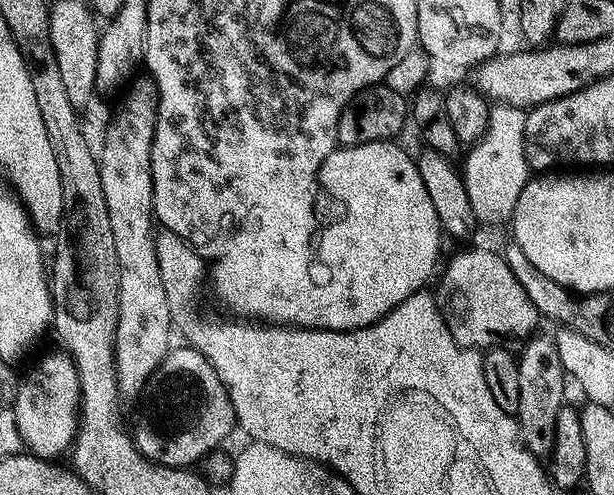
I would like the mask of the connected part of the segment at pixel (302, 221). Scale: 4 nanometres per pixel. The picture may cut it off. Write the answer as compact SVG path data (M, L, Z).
M392 140L334 149L331 155L327 155L323 167L317 172L317 180L312 190L306 192L296 203L286 204L265 216L269 215L270 217L263 218L258 225L253 225L250 229L238 228L228 238L230 241L225 254L211 265L211 285L213 281L214 295L230 309L228 310L230 314L241 319L256 319L261 323L288 325L298 329L330 329L340 333L345 333L348 329L362 329L383 320L392 309L399 307L399 303L407 300L412 293L422 292L428 286L425 284L428 283L429 276L437 265L437 256L441 253L443 230L439 223L439 215L435 215L435 207L431 204L431 195L427 195L427 187L417 170L417 162L412 156L409 158L407 150L400 149Z

